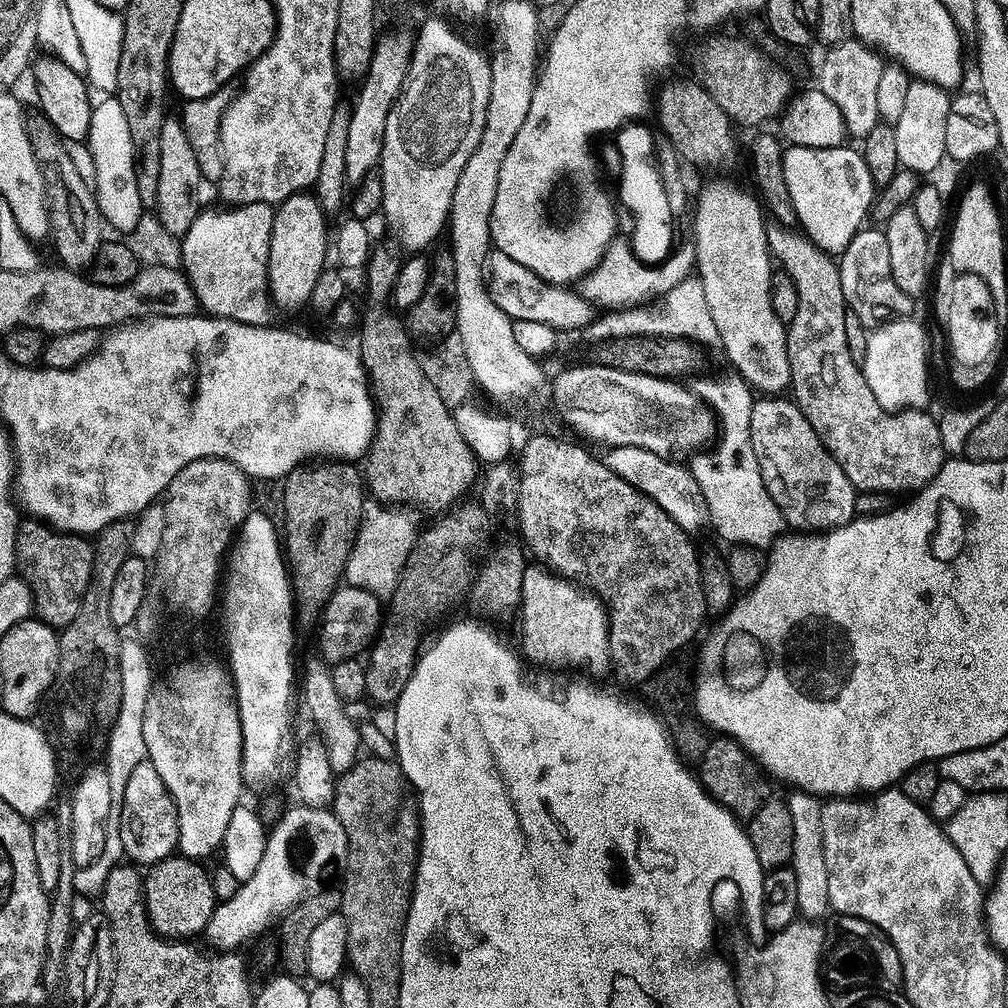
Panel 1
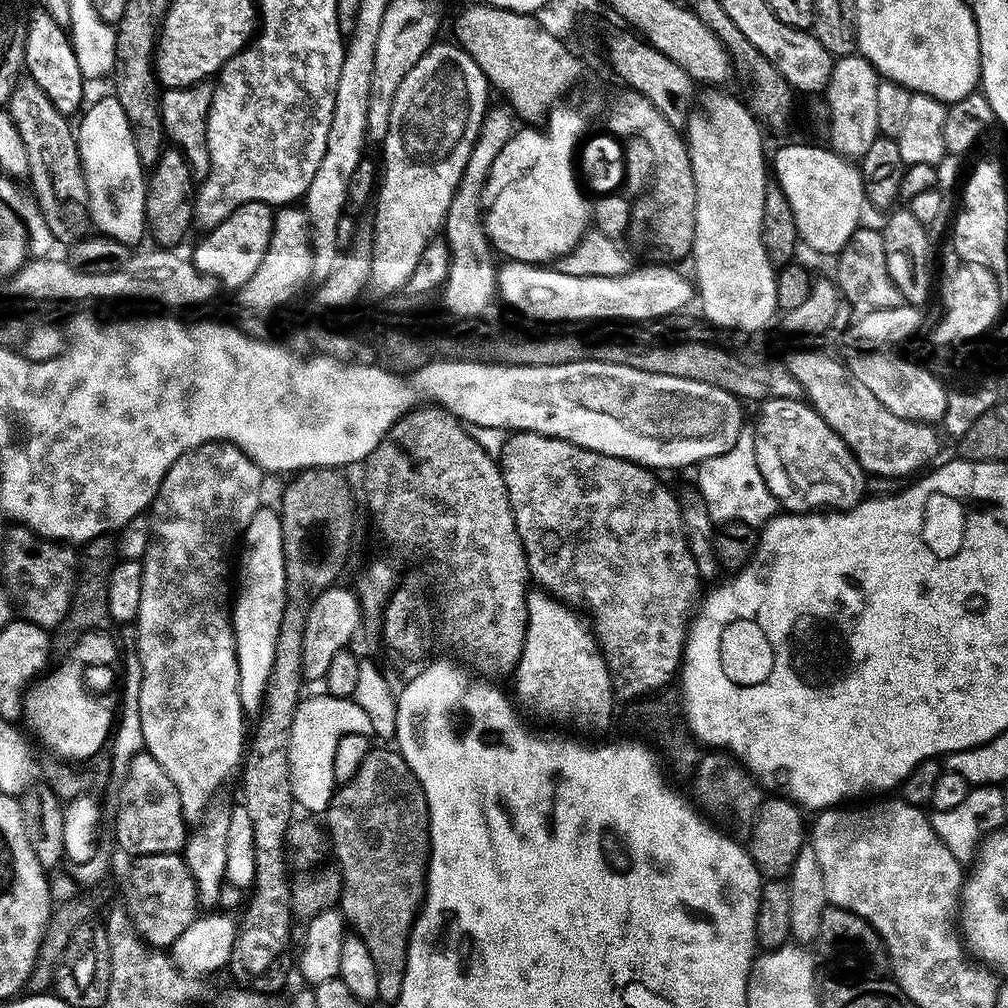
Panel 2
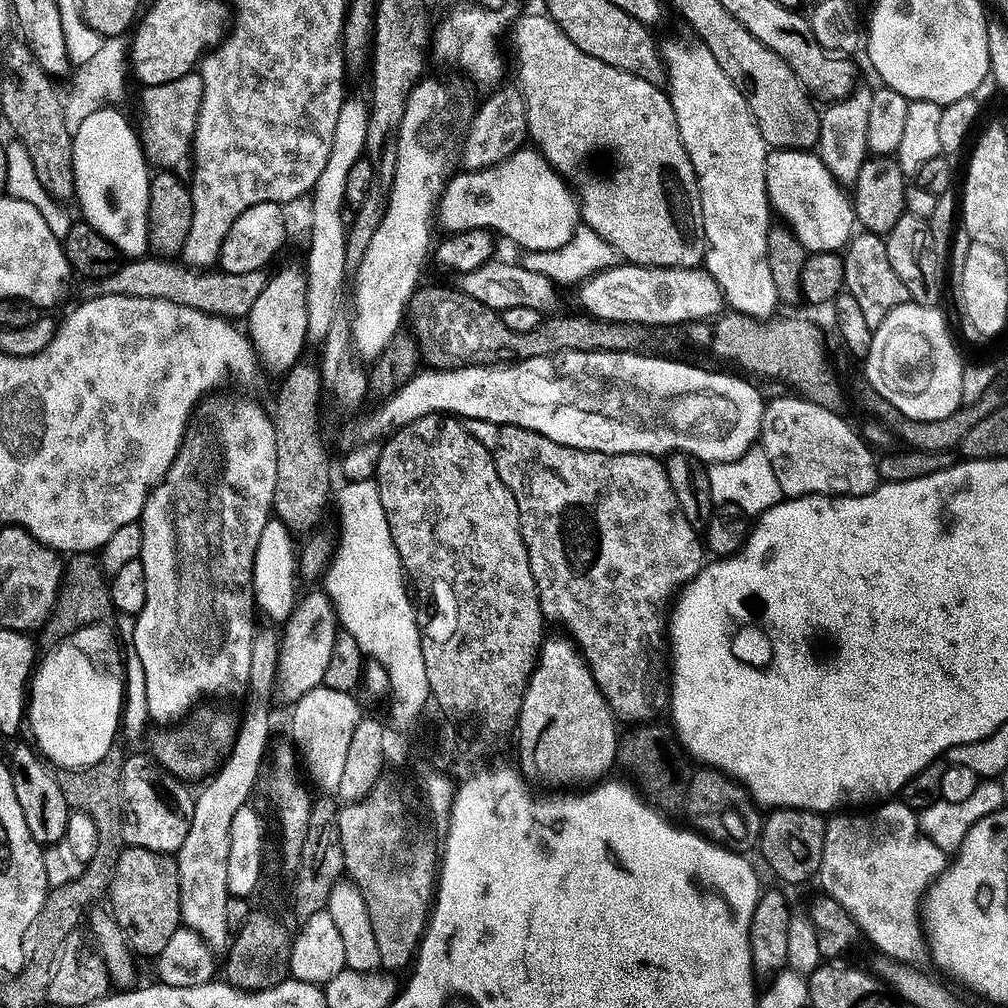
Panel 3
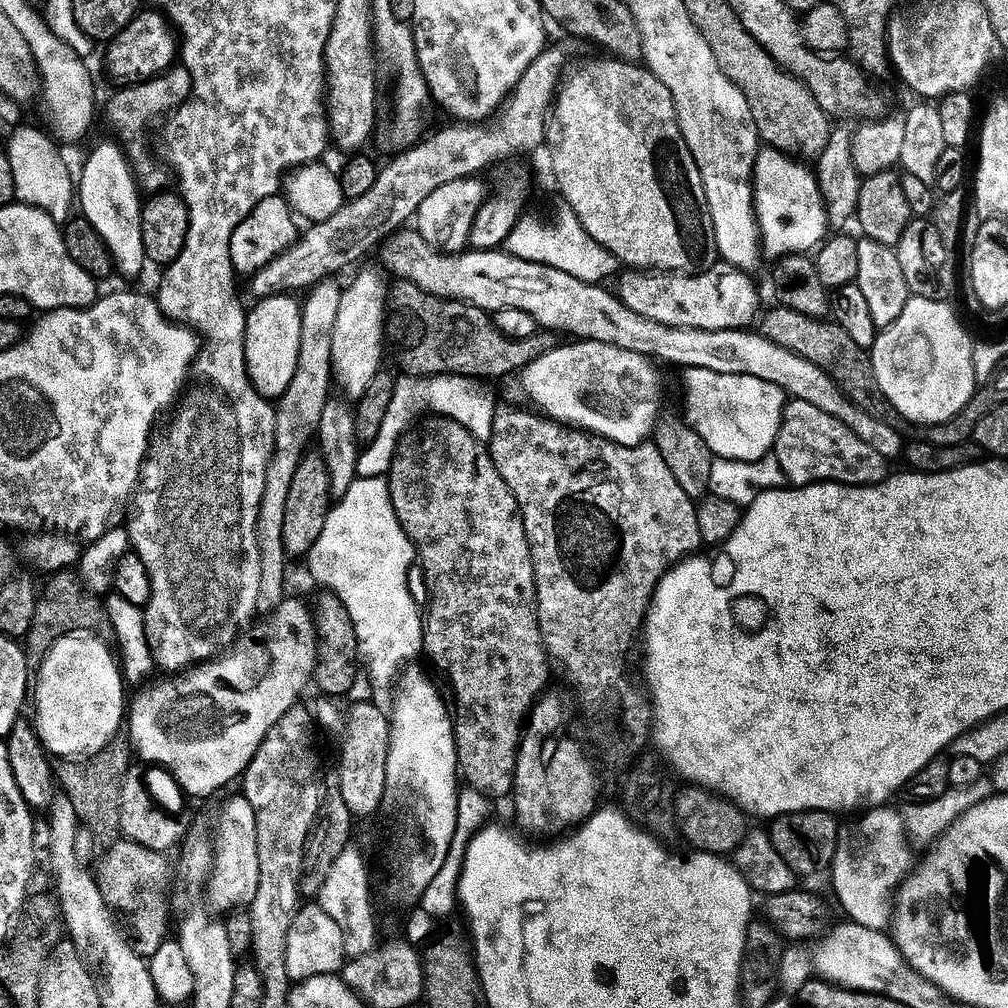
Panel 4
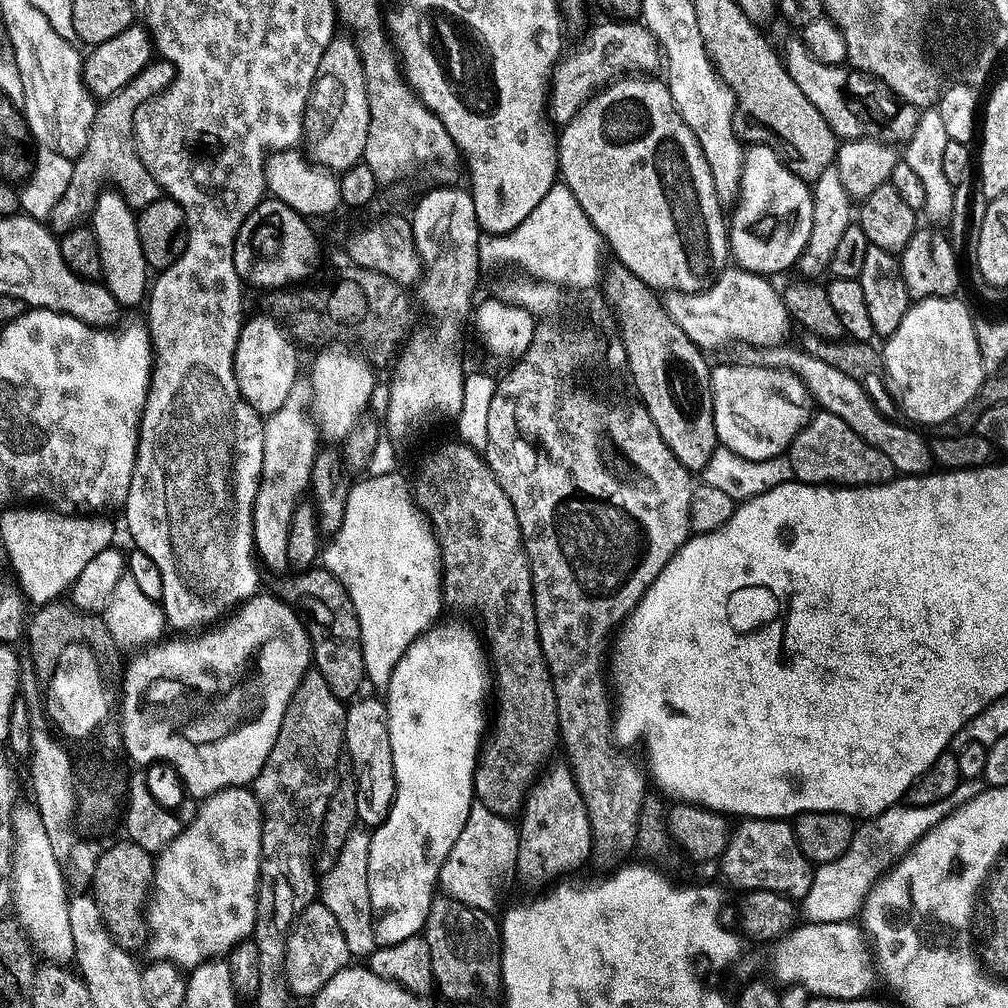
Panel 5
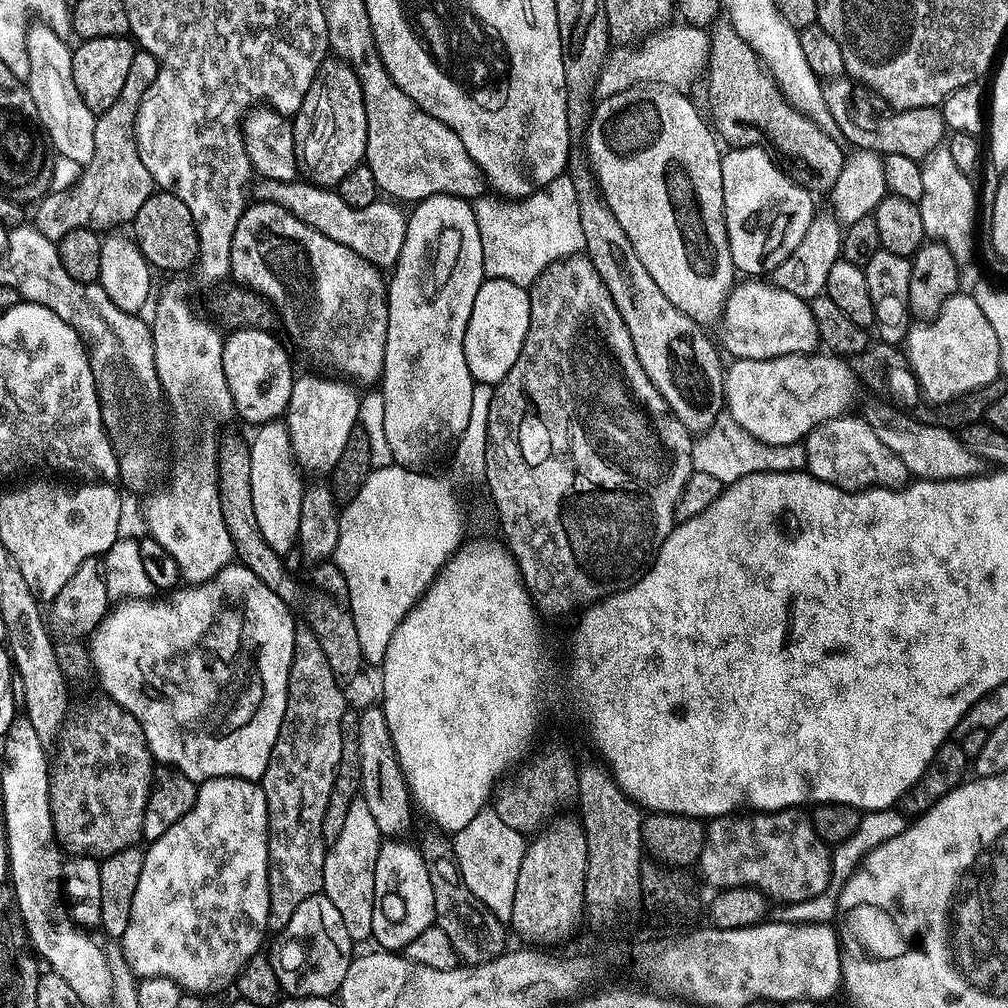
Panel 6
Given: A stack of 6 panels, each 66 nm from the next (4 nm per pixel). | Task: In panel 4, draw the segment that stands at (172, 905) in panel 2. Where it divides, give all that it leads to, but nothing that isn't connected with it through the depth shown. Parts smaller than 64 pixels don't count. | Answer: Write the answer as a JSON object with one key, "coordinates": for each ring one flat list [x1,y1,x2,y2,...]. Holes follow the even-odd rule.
{"coordinates":[[121,839,115,846,103,853,99,861,96,877,102,896,110,906,112,916,116,920,121,932,127,939,130,948,144,959,151,959,169,939,170,928,170,884,172,882,172,868,168,862,169,857,163,853,150,850,149,847,139,846,133,840]]}

